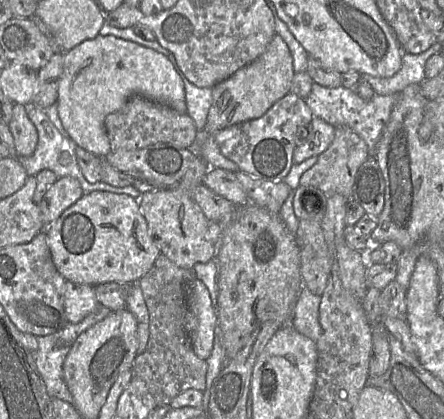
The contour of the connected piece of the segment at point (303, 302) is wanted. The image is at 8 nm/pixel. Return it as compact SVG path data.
M302 287L291 319L291 326L300 334L316 342L321 335L319 307L321 297Z

